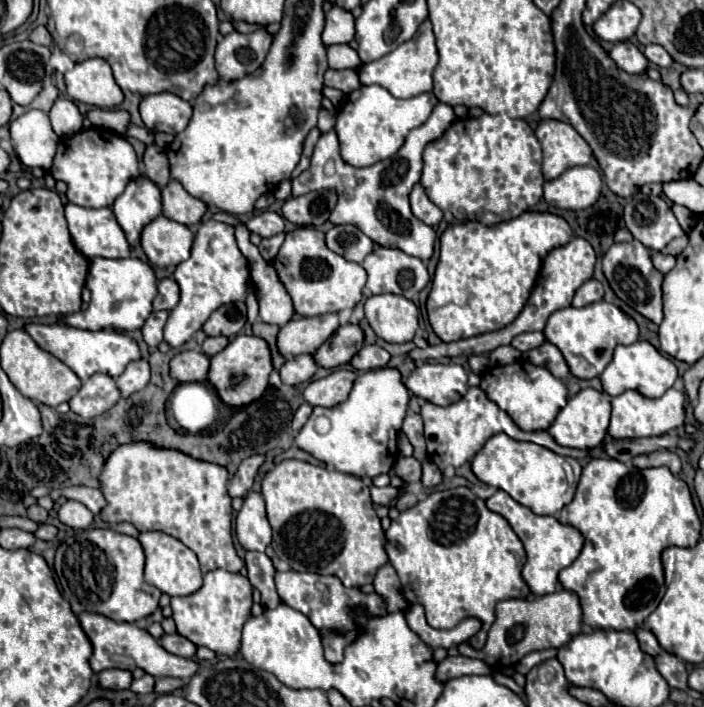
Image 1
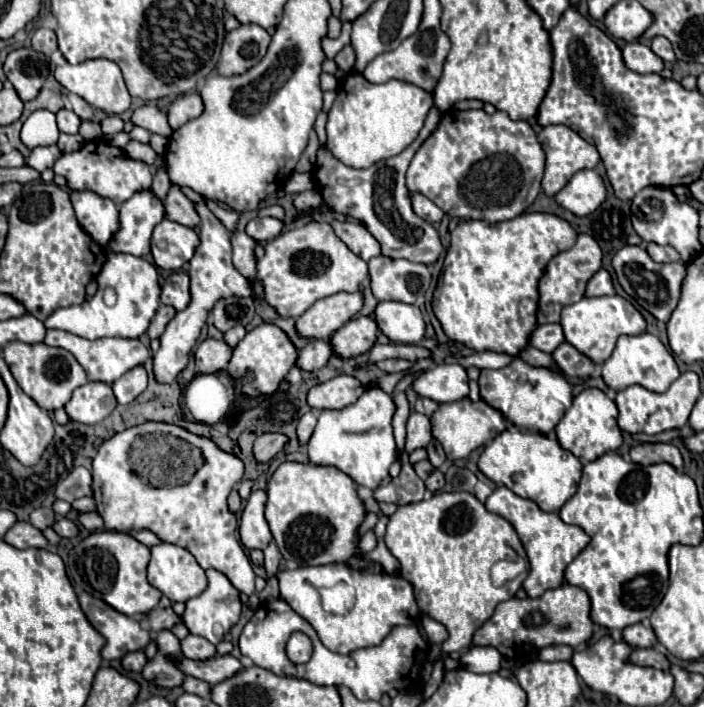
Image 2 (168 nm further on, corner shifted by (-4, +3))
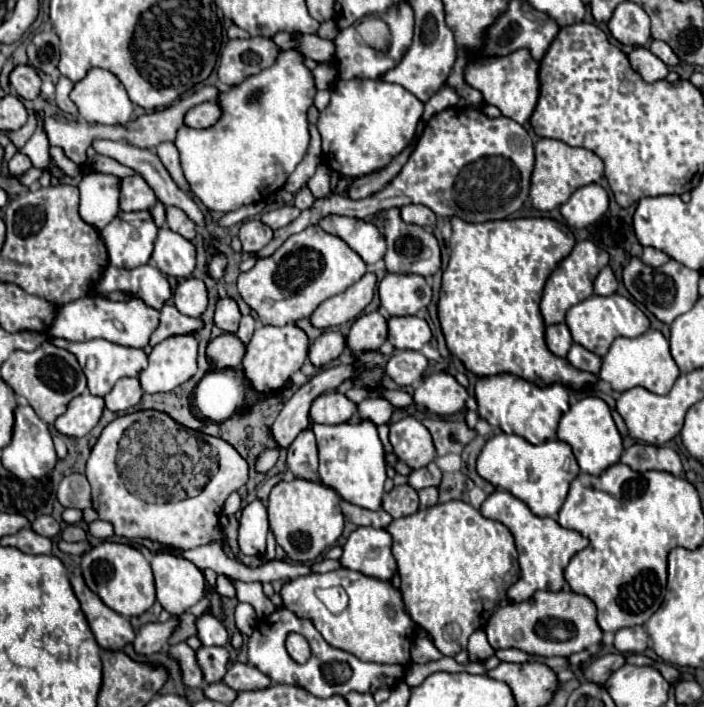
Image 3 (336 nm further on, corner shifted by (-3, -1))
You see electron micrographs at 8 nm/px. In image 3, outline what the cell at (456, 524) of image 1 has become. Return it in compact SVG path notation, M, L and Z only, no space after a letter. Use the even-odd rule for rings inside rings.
M448 501L418 509L412 515L394 519L386 531L392 535L392 555L398 563L402 595L410 617L432 635L432 641L442 655L456 657L466 649L468 637L474 631L484 629L498 607L498 587L504 583L504 575L512 568L512 561L518 557L512 533L504 523L482 517L478 509L464 501ZM450 627L456 627L456 635L448 633Z

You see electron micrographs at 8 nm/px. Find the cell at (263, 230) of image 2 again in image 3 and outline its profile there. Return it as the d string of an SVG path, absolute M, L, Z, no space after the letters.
M258 219L244 221L240 227L240 241L246 253L258 253L272 241L272 229Z

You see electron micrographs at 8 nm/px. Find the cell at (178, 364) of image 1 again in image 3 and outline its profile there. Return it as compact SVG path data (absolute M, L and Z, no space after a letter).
M220 335L212 339L206 347L206 357L212 369L230 369L238 367L244 355L244 345L236 335Z

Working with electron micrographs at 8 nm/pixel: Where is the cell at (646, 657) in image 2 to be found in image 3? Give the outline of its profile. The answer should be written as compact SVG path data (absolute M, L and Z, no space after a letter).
M614 653L614 655L604 655L594 659L584 671L582 671L582 681L592 681L602 685L614 671L618 671L622 665L626 665L626 659L622 653Z

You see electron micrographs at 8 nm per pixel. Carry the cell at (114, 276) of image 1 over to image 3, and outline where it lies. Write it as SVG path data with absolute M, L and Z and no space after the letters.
M128 295L128 301L108 301L98 297L82 297L74 303L62 305L48 329L50 337L62 337L68 341L106 339L126 347L146 347L152 331L158 327L160 311L148 307L140 297Z

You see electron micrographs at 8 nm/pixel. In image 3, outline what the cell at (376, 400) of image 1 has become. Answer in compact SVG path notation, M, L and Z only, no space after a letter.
M362 419L360 423L344 421L338 425L314 423L312 431L318 443L320 481L328 487L334 487L344 501L372 511L380 509L386 481L386 459L382 441L378 437L378 427L370 419Z

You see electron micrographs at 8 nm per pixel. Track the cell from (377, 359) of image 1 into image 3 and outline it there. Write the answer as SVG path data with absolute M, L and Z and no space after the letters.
M394 351L386 363L386 375L400 387L420 383L426 369L428 359L420 351Z

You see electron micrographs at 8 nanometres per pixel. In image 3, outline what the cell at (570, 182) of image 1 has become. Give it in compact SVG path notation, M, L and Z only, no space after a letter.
M590 183L576 189L570 199L560 205L560 213L572 227L588 227L600 219L608 209L608 193L598 185Z

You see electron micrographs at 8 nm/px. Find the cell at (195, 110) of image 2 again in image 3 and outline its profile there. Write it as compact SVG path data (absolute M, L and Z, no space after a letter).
M206 101L206 103L200 103L196 107L192 107L186 115L184 115L184 125L188 127L210 127L218 121L220 117L220 107L216 105L216 101Z

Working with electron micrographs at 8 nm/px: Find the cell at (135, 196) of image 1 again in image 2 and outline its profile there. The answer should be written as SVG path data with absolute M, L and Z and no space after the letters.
M135 193L119 207L119 231L111 237L107 249L143 257L151 251L151 233L165 217L163 203L151 193Z

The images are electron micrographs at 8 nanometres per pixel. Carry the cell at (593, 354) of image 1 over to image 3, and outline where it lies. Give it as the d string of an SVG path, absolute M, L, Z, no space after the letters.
M614 293L608 297L600 297L600 295L592 295L584 301L580 301L580 305L574 305L572 309L568 309L566 313L566 325L572 333L574 343L582 345L584 349L592 351L598 357L604 357L612 345L612 341L616 337L638 337L644 331L648 331L650 323L648 317L626 297Z

